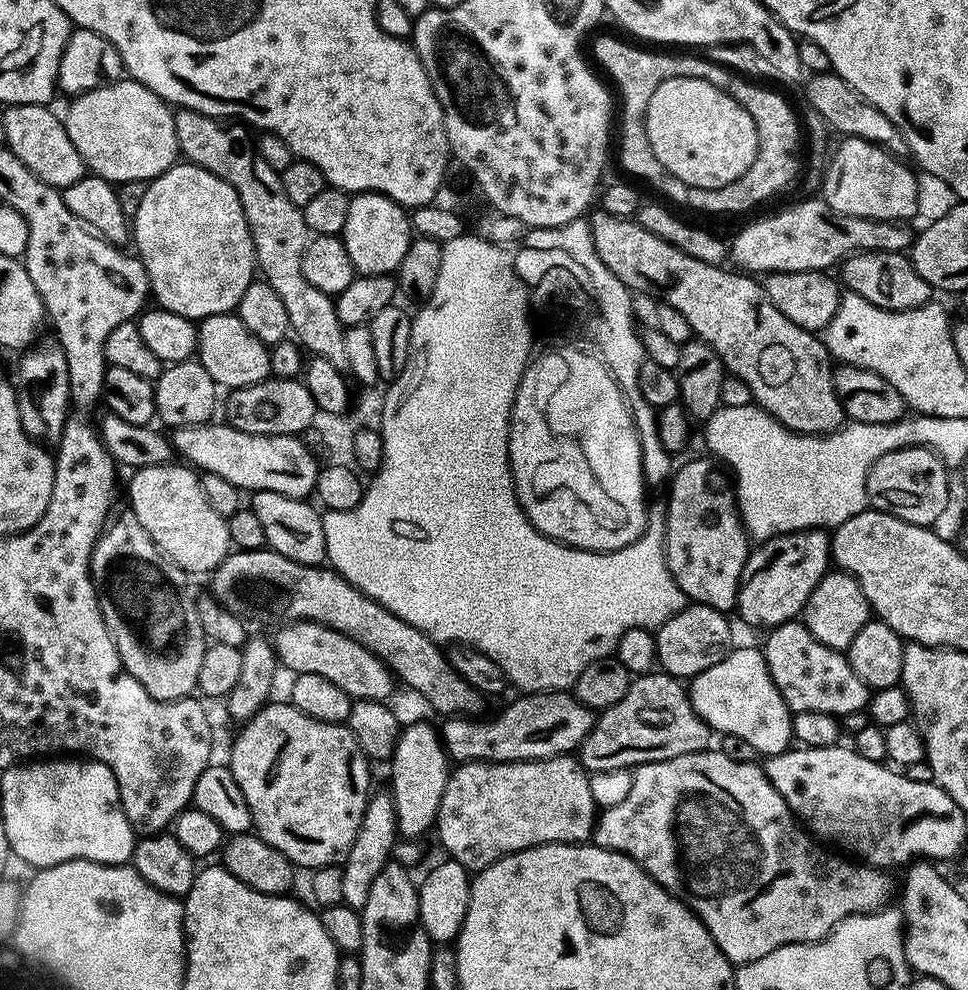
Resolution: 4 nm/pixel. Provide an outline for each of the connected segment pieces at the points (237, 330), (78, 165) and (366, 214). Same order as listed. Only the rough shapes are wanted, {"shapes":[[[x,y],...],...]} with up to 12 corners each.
{"shapes":[[[232,312],[199,321],[196,351],[224,390],[272,376],[269,345]],[[43,104],[4,111],[3,143],[42,182],[86,175],[64,121]],[[350,199],[342,233],[362,276],[395,273],[414,239],[404,205]]]}

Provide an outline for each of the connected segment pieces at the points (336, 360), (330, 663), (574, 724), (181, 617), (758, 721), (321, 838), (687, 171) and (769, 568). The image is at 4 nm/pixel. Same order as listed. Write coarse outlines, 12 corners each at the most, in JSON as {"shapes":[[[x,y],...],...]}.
{"shapes":[[[182,108],[179,155],[234,186],[291,335],[347,369],[303,211],[243,123]],[[313,620],[275,629],[276,658],[353,700],[389,699],[394,677],[354,638]],[[571,691],[517,695],[497,716],[448,718],[456,762],[575,753],[593,709]],[[131,510],[90,571],[124,669],[153,700],[196,688],[189,577]],[[759,647],[691,677],[713,733],[764,758],[789,751],[788,711]],[[269,702],[226,764],[255,835],[343,865],[370,761],[347,723]],[[700,74],[654,90],[646,134],[690,188],[727,188],[758,154],[754,118]],[[807,528],[757,543],[735,611],[771,630],[803,613],[832,541]]]}

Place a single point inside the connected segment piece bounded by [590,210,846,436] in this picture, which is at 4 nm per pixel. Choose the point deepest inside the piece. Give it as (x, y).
(788, 369)

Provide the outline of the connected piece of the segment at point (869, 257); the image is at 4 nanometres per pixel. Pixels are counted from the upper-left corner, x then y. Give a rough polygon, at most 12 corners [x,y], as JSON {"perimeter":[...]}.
{"perimeter":[[855,252],[847,291],[882,310],[914,310],[934,289],[902,252]]}

